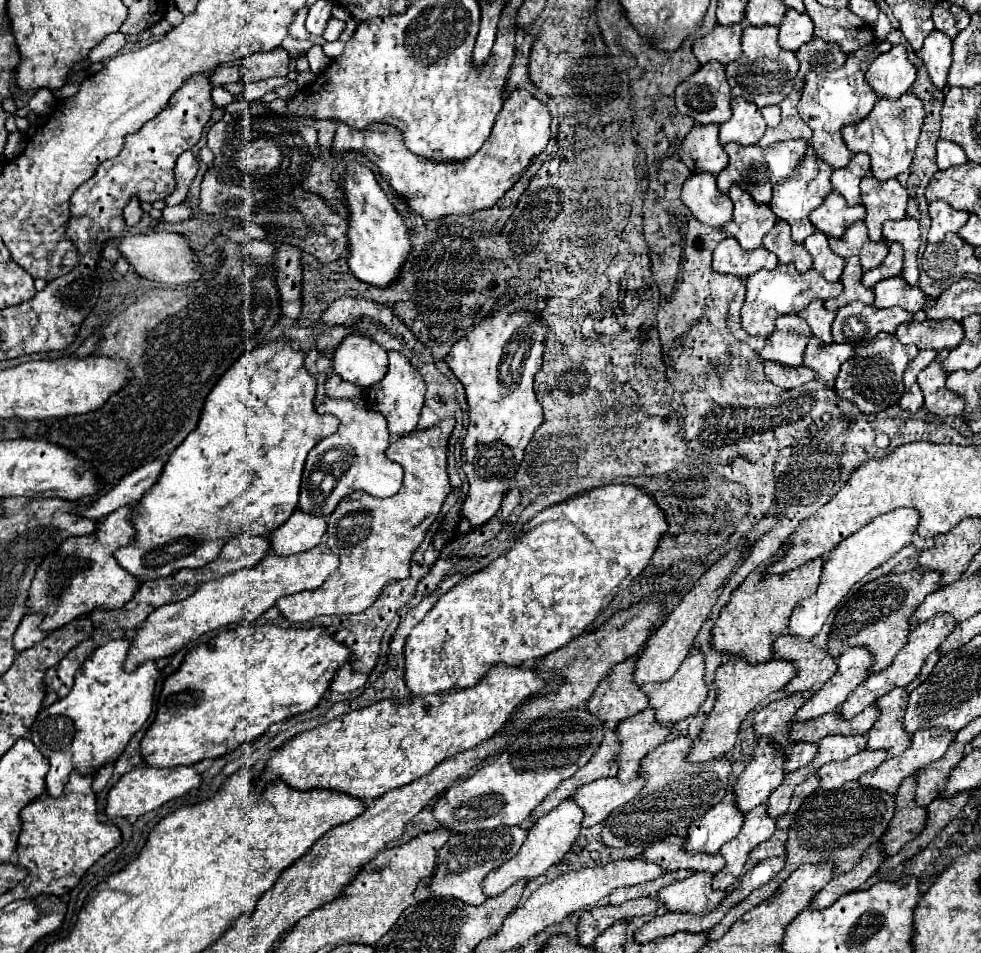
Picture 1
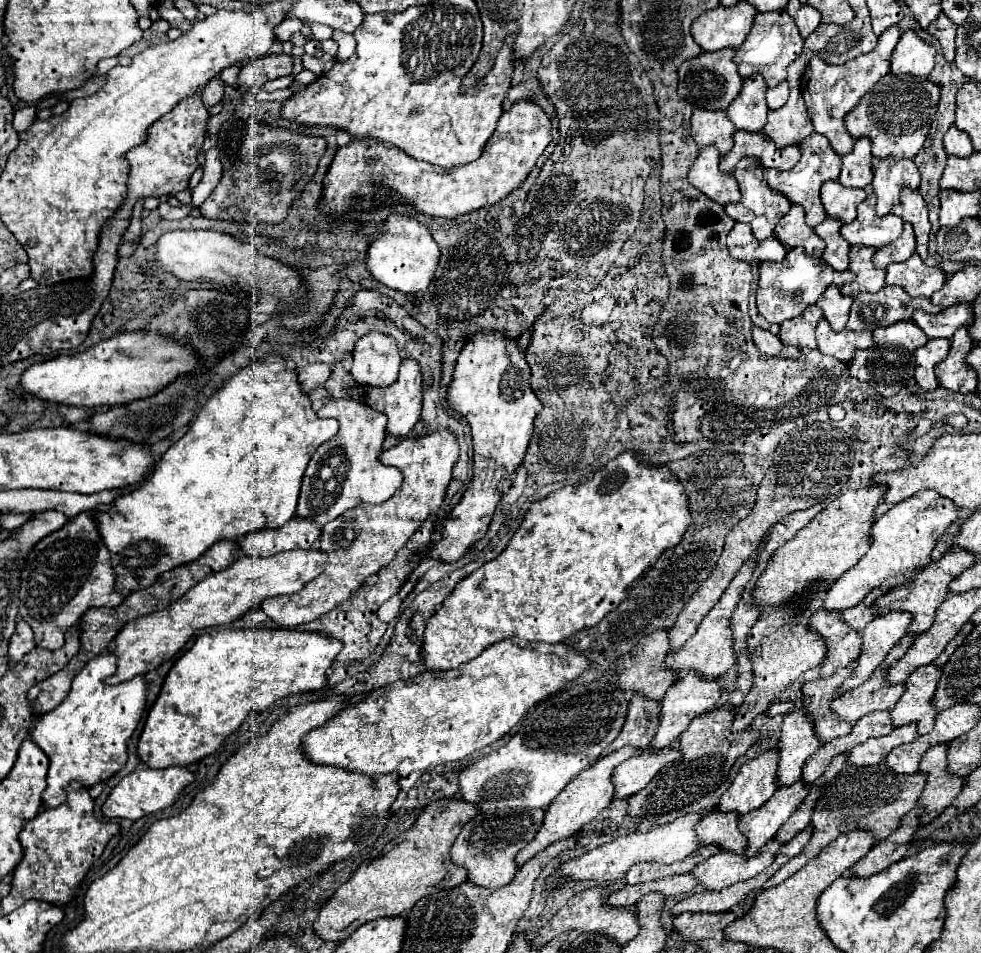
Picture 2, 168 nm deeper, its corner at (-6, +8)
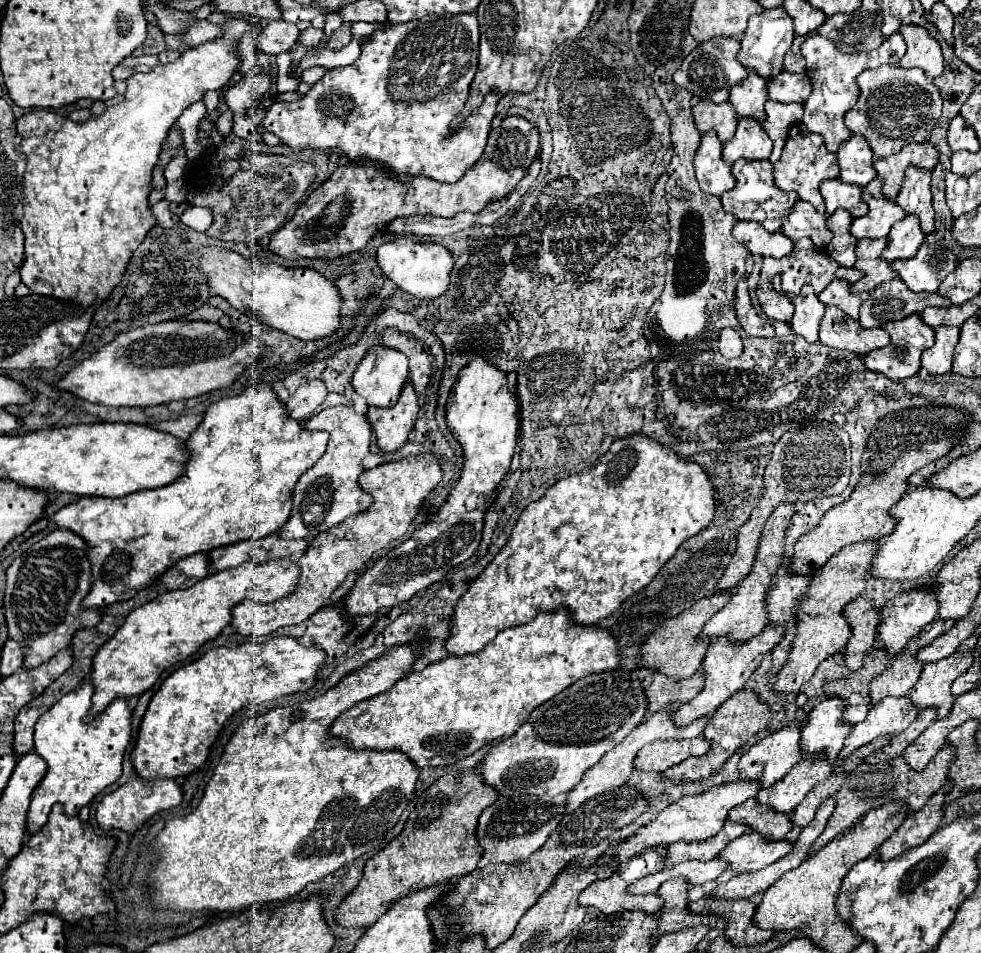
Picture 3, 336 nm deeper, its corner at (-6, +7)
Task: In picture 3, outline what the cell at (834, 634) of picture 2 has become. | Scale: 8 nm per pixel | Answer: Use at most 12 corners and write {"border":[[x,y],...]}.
{"border":[[868,599],[850,601],[842,613],[852,635],[844,665],[856,671],[874,647],[880,609]]}

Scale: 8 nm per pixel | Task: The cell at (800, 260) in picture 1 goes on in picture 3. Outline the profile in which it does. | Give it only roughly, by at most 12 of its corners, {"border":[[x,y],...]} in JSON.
{"border":[[796,201],[782,233],[792,241],[808,237],[822,251],[832,239],[826,217]]}

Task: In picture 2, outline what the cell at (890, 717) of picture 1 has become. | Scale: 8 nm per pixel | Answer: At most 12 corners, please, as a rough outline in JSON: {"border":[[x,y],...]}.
{"border":[[926,664],[906,680],[894,726],[918,722],[928,734],[936,720],[934,692],[942,666]]}

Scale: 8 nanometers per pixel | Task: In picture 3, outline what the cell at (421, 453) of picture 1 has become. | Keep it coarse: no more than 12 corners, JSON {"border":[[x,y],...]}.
{"border":[[436,455],[364,471],[366,511],[310,541],[292,595],[232,611],[250,637],[302,623],[406,535],[444,473]]}

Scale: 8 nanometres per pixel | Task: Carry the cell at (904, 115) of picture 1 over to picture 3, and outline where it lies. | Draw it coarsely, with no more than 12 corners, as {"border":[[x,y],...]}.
{"border":[[922,69],[860,73],[844,121],[876,157],[928,141],[942,97]]}

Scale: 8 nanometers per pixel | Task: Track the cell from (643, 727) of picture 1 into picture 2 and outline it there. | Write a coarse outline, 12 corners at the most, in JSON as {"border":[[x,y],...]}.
{"border":[[690,670],[660,700],[650,746],[670,744],[718,706],[722,678]]}

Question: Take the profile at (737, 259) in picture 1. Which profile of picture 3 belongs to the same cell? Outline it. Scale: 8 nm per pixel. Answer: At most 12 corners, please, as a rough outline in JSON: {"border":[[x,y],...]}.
{"border":[[738,221],[734,239],[752,255],[784,257],[792,241],[754,221]]}

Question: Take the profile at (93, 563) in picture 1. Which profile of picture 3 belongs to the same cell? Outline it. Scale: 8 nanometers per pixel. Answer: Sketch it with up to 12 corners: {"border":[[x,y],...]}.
{"border":[[56,529],[6,571],[4,611],[24,667],[80,627],[92,573],[86,541]]}

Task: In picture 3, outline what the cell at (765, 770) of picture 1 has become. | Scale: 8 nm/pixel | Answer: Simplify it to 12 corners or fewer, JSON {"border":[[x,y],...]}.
{"border":[[846,701],[818,703],[800,725],[802,759],[830,763],[852,731],[842,721]]}

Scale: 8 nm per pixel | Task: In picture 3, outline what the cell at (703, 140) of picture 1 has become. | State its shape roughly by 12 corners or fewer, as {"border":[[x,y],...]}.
{"border":[[700,101],[692,107],[700,133],[716,131],[722,143],[736,131],[730,103]]}

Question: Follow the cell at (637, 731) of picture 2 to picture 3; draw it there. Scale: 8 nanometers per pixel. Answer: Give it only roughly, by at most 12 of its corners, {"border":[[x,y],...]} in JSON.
{"border":[[656,671],[642,679],[648,715],[694,699],[704,677],[672,681]]}

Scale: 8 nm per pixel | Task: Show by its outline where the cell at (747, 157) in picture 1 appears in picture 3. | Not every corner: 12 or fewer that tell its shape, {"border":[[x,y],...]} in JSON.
{"border":[[740,117],[724,145],[728,165],[736,159],[768,159],[770,137],[750,117]]}

